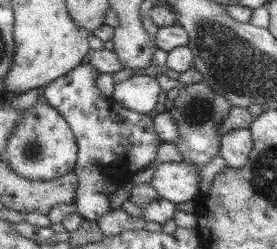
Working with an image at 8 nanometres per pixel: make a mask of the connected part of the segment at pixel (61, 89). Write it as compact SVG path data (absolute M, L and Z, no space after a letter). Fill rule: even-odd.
M80 64L74 71L58 81L50 83L44 90L44 97L54 107L75 134L79 154L75 174L79 181L74 194L74 206L84 220L96 221L111 209L112 195L105 194L108 182L124 185L137 172L146 168L156 168L154 160L158 146L162 144L154 129L154 118L141 114L116 103L111 97L104 96L95 84L101 74L87 64Z

